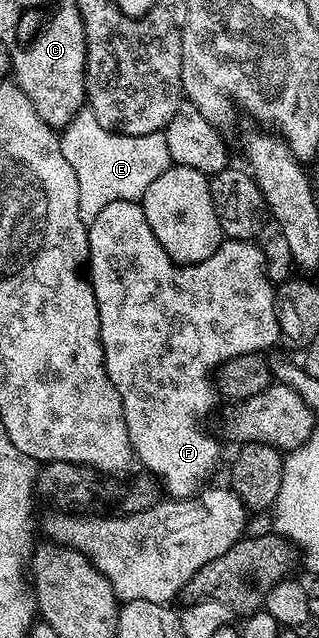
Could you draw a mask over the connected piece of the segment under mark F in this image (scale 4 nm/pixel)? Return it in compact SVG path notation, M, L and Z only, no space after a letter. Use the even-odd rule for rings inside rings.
M132 200L112 201L104 206L94 219L89 221L88 279L94 291L96 306L100 314L100 342L104 350L106 373L112 386L116 386L116 394L120 394L122 399L122 417L128 426L128 438L134 448L137 463L139 465L142 463L146 467L143 469L160 481L167 497L185 498L195 495L209 481L206 479L218 468L218 459L222 456L222 448L218 445L216 437L206 433L206 419L209 418L214 403L220 400L212 373L226 360L236 358L240 354L265 353L267 350L273 349L277 345L274 343L280 340L278 311L274 301L275 285L270 284L270 276L266 273L266 256L256 245L257 243L249 240L226 238L211 256L204 258L204 262L176 264L164 250L164 246L160 246L156 234L152 234L152 226L148 226L148 218L144 218L141 203Z

